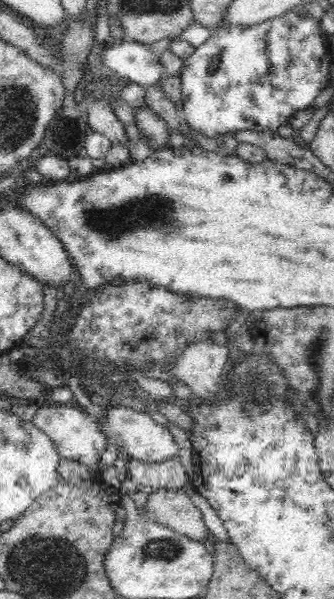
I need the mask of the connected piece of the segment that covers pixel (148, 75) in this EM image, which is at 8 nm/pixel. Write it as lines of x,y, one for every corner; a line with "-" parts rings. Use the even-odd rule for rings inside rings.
124,39
103,51
103,64
115,70
122,82
134,82
148,88
168,75
160,55
152,49
152,46

